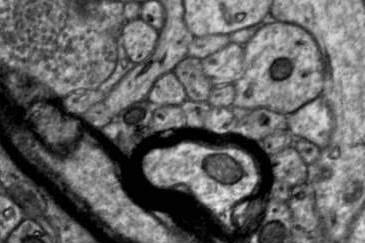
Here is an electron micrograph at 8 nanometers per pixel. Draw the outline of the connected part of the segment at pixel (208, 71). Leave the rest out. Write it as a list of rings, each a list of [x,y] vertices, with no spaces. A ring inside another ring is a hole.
[[[230,43],[201,60],[203,72],[213,87],[233,84],[244,71],[244,45]]]

